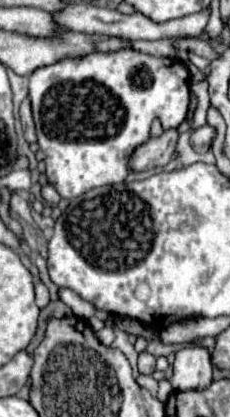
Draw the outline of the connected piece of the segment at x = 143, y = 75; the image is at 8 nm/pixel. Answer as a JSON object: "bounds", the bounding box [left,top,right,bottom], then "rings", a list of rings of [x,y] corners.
{"bounds":[29,51,189,199],"rings":[[[95,51],[83,59],[61,59],[59,63],[39,67],[29,75],[29,99],[33,107],[39,147],[45,153],[47,177],[61,197],[75,199],[89,189],[123,183],[127,177],[127,159],[135,147],[149,139],[153,119],[161,119],[165,129],[179,127],[187,117],[189,105],[189,71],[179,59],[163,59],[127,51]]]}

